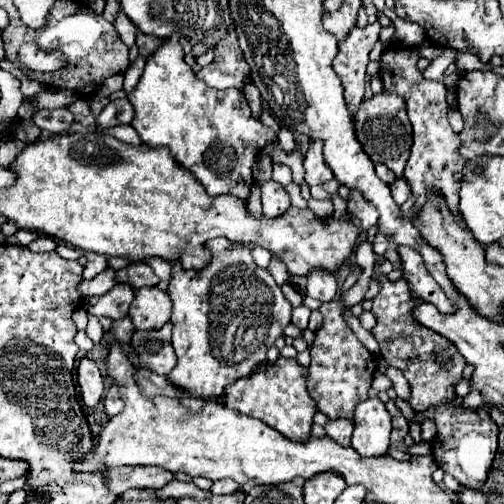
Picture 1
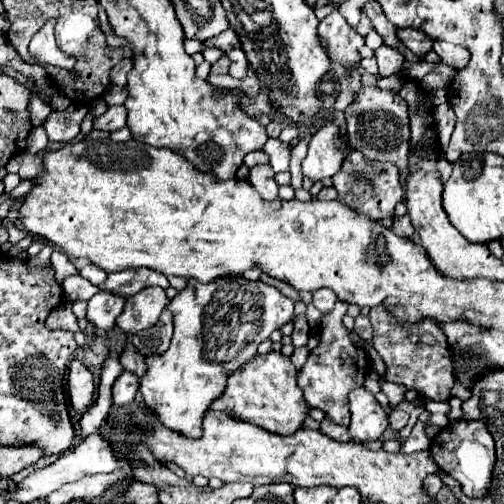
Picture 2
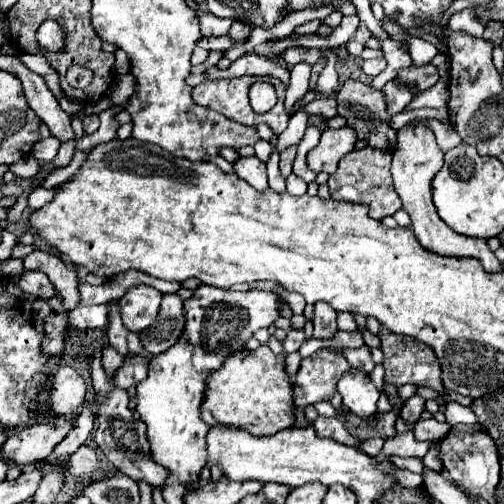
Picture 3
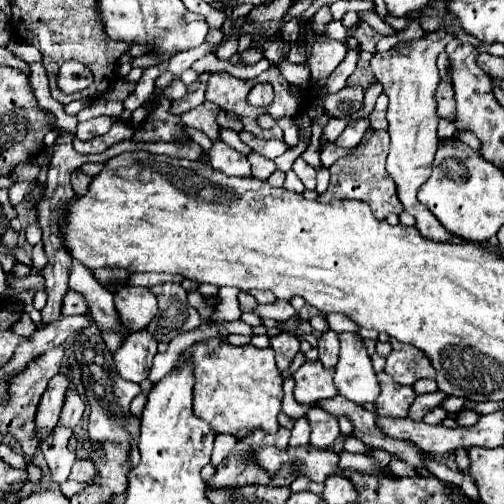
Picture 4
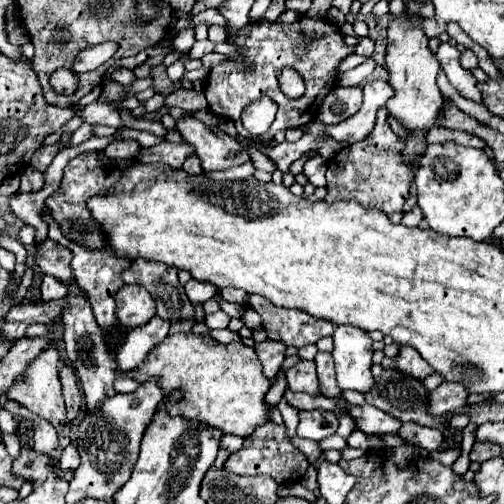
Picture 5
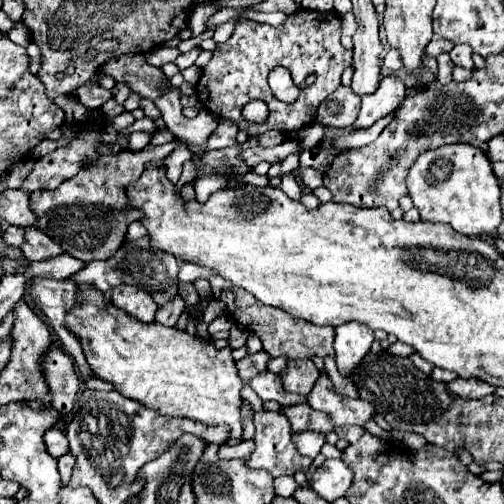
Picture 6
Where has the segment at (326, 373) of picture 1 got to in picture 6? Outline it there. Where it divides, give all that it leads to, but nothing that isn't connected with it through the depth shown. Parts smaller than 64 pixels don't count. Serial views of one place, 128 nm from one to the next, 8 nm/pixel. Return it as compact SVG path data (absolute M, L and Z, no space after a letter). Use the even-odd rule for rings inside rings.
M288 360L284 370L280 372L280 380L284 390L296 392L300 396L308 396L318 380L318 370L312 360Z

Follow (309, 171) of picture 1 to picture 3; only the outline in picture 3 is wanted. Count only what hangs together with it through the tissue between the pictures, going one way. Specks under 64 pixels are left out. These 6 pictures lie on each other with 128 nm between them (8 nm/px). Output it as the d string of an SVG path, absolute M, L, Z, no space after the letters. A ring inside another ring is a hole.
M344 126L340 130L326 130L322 134L320 144L308 154L308 166L314 172L328 172L332 174L336 170L336 164L340 162L342 156L354 150L358 136L354 128Z

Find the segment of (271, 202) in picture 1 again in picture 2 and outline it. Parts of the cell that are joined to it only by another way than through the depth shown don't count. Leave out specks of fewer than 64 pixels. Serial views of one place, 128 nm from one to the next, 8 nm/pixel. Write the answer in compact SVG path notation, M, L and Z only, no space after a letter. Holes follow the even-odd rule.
M256 164L250 168L248 182L264 196L264 200L276 200L278 198L278 184L274 180L274 170L270 164Z

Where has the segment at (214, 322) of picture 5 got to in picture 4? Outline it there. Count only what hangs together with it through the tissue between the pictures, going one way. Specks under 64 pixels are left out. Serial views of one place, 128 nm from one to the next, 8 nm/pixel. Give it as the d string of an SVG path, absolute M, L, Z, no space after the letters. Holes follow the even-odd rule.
M224 286L220 288L220 304L216 306L216 312L212 314L212 322L230 322L230 320L238 320L240 318L240 306L238 306L238 292L236 288Z

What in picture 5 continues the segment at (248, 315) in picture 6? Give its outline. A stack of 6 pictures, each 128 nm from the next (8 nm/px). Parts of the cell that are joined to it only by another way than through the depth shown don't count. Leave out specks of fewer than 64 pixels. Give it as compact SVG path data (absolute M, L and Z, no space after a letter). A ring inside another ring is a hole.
M250 294L246 304L260 314L268 340L278 340L286 346L302 348L316 344L320 338L332 336L334 332L334 324L328 324L326 320L316 320L304 312L278 308L270 300L256 294Z

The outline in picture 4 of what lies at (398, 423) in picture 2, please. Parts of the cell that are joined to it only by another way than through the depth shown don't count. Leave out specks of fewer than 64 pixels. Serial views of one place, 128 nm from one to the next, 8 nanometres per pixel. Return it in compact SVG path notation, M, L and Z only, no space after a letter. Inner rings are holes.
M440 390L434 392L434 394L420 394L420 396L414 400L408 416L410 416L412 420L422 420L424 414L428 414L428 412L434 410L434 408L438 408L446 396L448 396L448 394L444 394L444 392L440 392Z

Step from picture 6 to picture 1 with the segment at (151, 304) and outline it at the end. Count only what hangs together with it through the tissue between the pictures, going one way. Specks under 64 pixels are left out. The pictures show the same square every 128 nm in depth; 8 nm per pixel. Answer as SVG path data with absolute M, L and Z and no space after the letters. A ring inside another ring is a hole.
M144 286L136 290L136 296L130 304L130 320L134 330L156 330L170 320L170 296L160 288Z

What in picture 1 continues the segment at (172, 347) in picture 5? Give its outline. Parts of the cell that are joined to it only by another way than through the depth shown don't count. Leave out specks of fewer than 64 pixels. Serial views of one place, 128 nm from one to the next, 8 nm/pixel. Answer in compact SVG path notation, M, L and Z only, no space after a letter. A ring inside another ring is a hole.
M278 358L272 364L288 364L288 368L268 374L266 370L258 368L248 378L240 378L234 384L230 384L224 392L224 404L228 408L234 408L246 416L258 418L264 424L272 426L280 434L284 434L290 440L306 440L310 436L312 428L312 416L318 412L314 400L310 398L306 390L306 374L308 370L296 362L296 358Z

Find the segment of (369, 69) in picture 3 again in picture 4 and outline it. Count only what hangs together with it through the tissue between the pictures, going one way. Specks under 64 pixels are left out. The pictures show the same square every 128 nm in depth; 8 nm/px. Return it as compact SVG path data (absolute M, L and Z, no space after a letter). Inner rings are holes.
M428 38L400 42L388 52L376 52L370 66L378 82L384 86L384 94L388 96L390 152L386 160L386 170L396 182L398 198L404 204L404 210L416 218L416 228L420 230L424 238L462 242L448 236L448 232L444 232L444 228L436 224L436 216L432 216L432 212L428 212L424 204L420 204L416 198L420 184L424 184L424 180L428 180L432 172L432 160L440 142L436 134L438 114L436 114L434 92L436 92L436 86L440 84L436 58L444 50L444 46L446 46L446 40L428 40Z

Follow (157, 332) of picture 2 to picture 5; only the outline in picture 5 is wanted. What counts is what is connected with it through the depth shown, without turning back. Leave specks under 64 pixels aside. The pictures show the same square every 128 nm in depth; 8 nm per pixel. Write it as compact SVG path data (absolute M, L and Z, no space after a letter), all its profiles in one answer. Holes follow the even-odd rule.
M136 258L132 266L122 272L124 284L144 286L158 306L158 314L164 320L180 322L194 318L192 302L188 300L184 286L178 282L178 270L156 260Z

